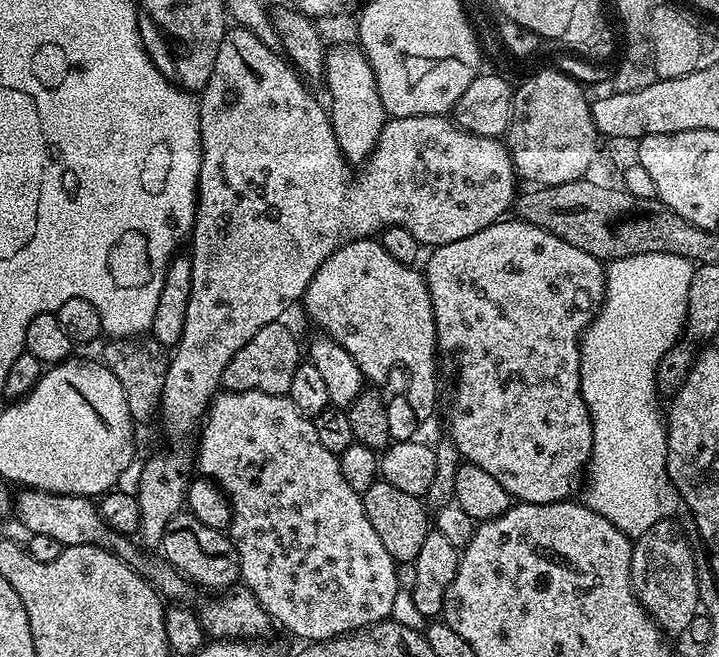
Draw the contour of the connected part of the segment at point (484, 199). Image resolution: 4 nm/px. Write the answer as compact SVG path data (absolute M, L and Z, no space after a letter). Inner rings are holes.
M232 26L225 31L222 42L218 46L218 54L214 58L214 70L206 82L206 86L199 93L200 106L200 181L196 187L196 221L192 224L190 240L192 239L192 285L190 286L190 306L186 306L186 322L182 326L182 338L174 345L166 370L166 382L162 386L160 395L159 415L164 415L164 432L168 435L168 448L161 450L157 456L146 459L140 465L140 481L135 497L140 511L139 539L145 545L159 545L162 534L170 522L185 507L188 499L188 486L190 477L194 472L194 437L199 433L204 417L207 416L209 407L214 397L221 391L224 371L230 366L230 358L262 330L262 326L275 324L280 316L292 303L299 301L310 286L314 274L344 244L351 240L366 240L375 237L386 228L401 228L410 230L414 238L422 246L435 246L446 242L458 242L458 238L470 238L470 234L478 234L478 230L486 230L486 226L495 224L497 220L507 217L510 209L515 205L518 195L518 173L512 164L512 157L508 154L507 143L495 136L479 136L459 128L455 119L447 115L442 116L415 116L414 118L388 118L385 119L376 149L366 161L364 173L355 180L352 177L353 169L344 155L340 153L338 142L334 138L334 130L330 119L330 112L324 108L307 92L305 81L301 79L295 68L288 63L284 56L274 54L269 46L257 38L250 30Z

